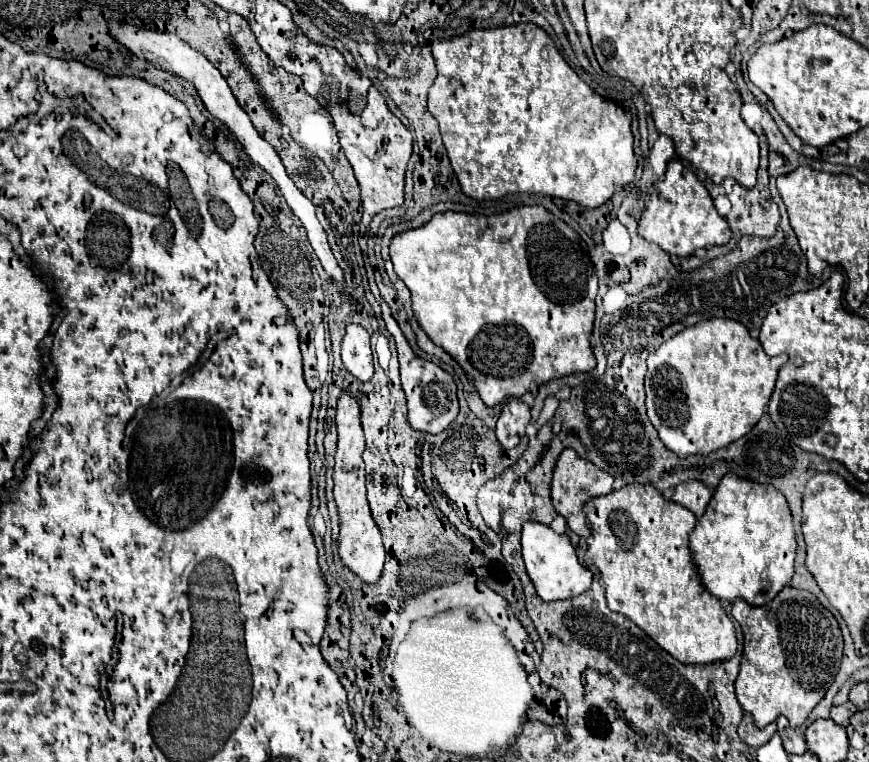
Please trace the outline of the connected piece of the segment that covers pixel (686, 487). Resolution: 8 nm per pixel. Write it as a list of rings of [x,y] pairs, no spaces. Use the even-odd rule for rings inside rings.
[[[690,480],[690,482],[682,482],[674,488],[672,502],[692,510],[696,514],[696,518],[700,518],[706,510],[706,504],[708,504],[710,496],[712,496],[712,492],[708,490],[708,486],[704,486],[704,482]]]

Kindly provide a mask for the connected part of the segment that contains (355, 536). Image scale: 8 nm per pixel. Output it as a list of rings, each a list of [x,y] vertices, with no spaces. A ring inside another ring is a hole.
[[[342,392],[336,410],[336,428],[338,428],[338,450],[336,450],[336,464],[334,464],[334,500],[338,506],[340,516],[340,536],[338,536],[338,554],[340,560],[350,572],[354,572],[364,584],[378,584],[384,566],[384,544],[380,538],[380,530],[372,520],[370,506],[366,500],[366,470],[364,470],[364,432],[360,426],[360,408],[358,402],[348,394]]]

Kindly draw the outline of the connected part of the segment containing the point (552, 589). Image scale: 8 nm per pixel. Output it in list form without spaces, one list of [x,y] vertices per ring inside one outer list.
[[[526,522],[522,526],[522,558],[528,576],[534,582],[538,596],[544,602],[578,596],[586,592],[592,584],[592,572],[578,562],[576,550],[568,534],[556,534],[550,526],[544,526],[540,522]]]

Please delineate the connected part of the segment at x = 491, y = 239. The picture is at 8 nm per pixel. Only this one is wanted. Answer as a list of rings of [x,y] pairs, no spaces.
[[[520,206],[504,214],[474,216],[468,220],[466,218],[468,216],[464,212],[440,212],[434,214],[432,220],[426,222],[424,226],[396,234],[390,242],[390,258],[394,262],[394,270],[412,292],[414,316],[418,324],[424,328],[424,332],[432,338],[432,342],[444,348],[464,368],[468,380],[474,384],[486,406],[496,406],[506,398],[520,398],[534,384],[542,386],[544,382],[550,382],[554,378],[564,378],[574,372],[592,372],[596,368],[596,358],[590,346],[590,336],[594,324],[594,298],[598,292],[598,278],[586,248],[580,242],[570,240],[562,230],[558,230],[544,206]]]

